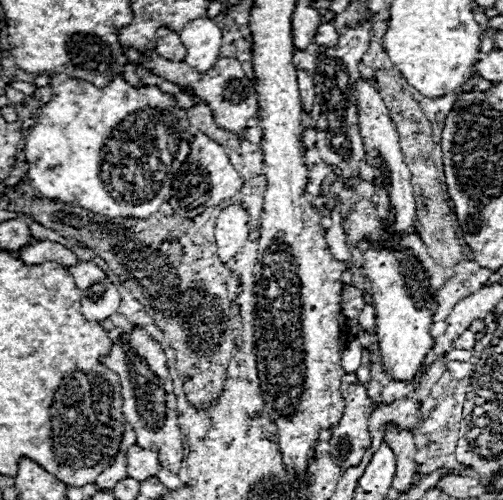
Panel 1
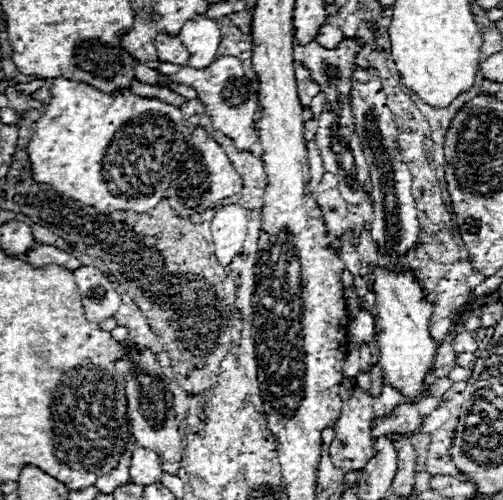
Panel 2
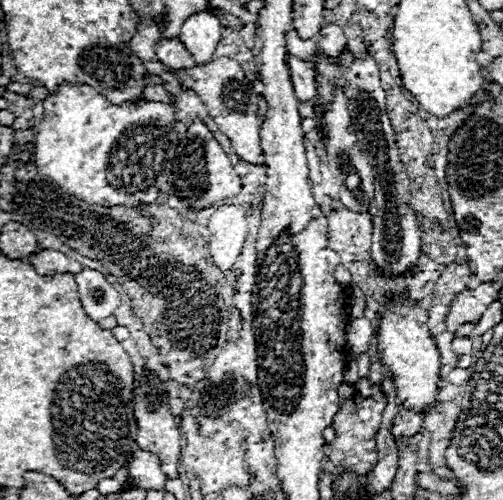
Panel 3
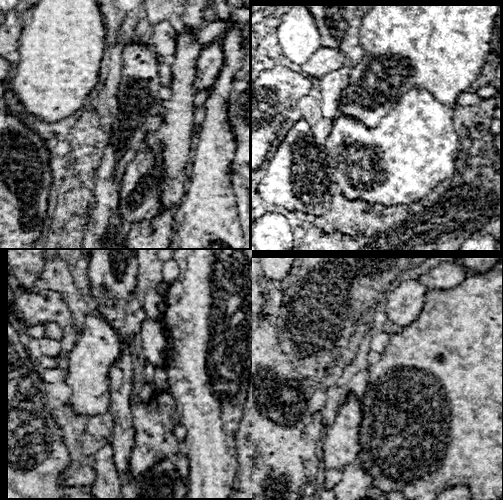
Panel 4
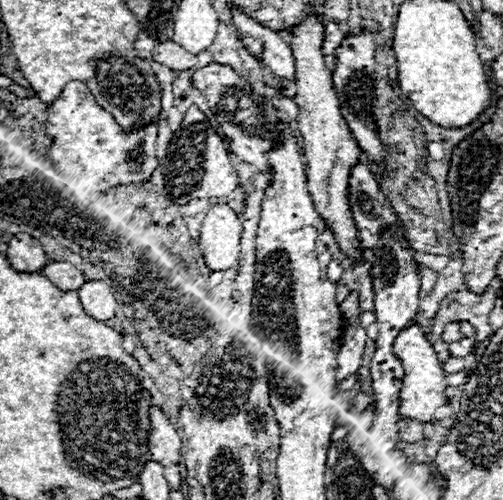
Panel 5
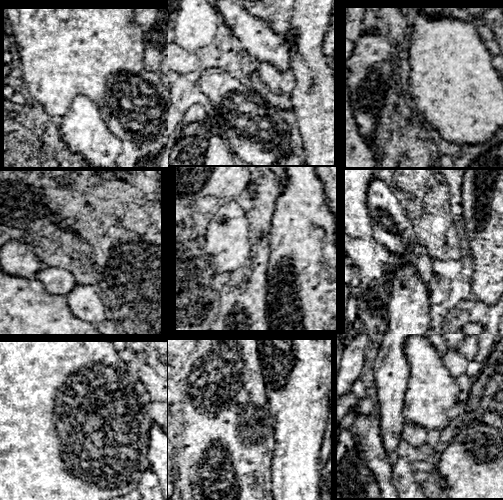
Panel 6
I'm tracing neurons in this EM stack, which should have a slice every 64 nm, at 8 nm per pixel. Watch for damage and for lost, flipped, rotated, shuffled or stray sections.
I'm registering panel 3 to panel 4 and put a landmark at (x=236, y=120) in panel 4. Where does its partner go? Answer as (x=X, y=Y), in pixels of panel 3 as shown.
(x=263, y=122)

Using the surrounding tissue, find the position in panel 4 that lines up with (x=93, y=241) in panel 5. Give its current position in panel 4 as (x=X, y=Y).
(x=408, y=245)

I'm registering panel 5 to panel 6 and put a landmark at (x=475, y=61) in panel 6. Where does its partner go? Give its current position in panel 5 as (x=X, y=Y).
(x=462, y=50)

